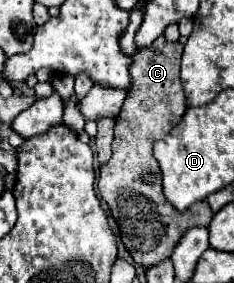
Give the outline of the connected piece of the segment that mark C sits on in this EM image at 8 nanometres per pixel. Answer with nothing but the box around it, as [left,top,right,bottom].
[98,37,214,267]

